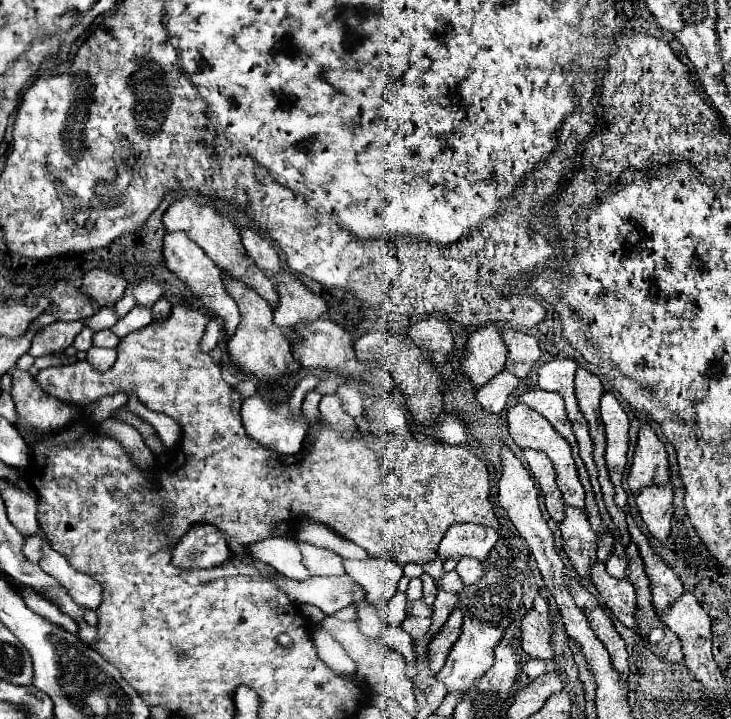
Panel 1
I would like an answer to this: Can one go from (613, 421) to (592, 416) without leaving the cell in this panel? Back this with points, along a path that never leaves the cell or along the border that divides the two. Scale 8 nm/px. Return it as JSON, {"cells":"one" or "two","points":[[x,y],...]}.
{"cells":"two","points":[[605,392],[600,401],[600,419],[606,436],[604,459],[611,484],[614,486],[615,501]]}

